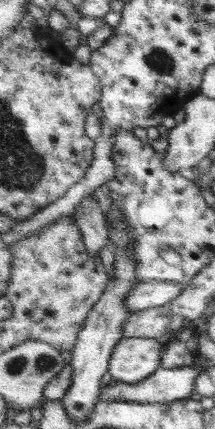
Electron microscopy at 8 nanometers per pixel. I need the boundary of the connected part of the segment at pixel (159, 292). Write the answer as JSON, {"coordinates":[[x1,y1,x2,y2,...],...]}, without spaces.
{"coordinates":[[134,283,134,287,126,295,126,309,130,313,140,313,146,309,156,309,164,307,170,301,174,301,178,295,182,295,184,287,176,283]]}

